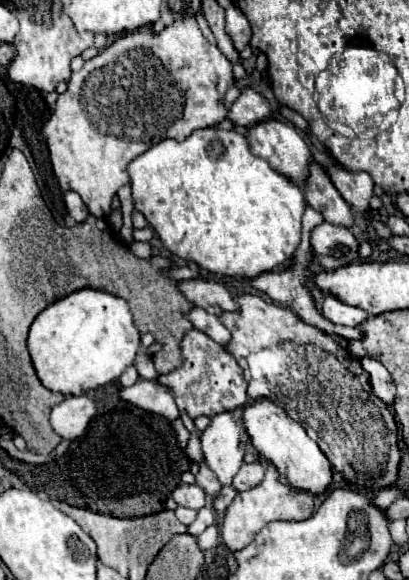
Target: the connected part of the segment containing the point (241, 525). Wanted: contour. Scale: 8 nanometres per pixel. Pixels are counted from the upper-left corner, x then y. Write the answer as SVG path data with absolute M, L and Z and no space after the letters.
M262 461L266 467L266 477L262 479L260 485L238 493L234 497L234 501L230 503L230 507L226 509L224 515L224 523L222 523L222 541L226 543L226 547L230 551L242 551L244 547L248 547L252 543L252 539L256 537L256 533L270 521L302 521L308 519L314 511L314 499L310 493L306 491L298 491L290 485L282 485L278 481L278 471L272 463Z

